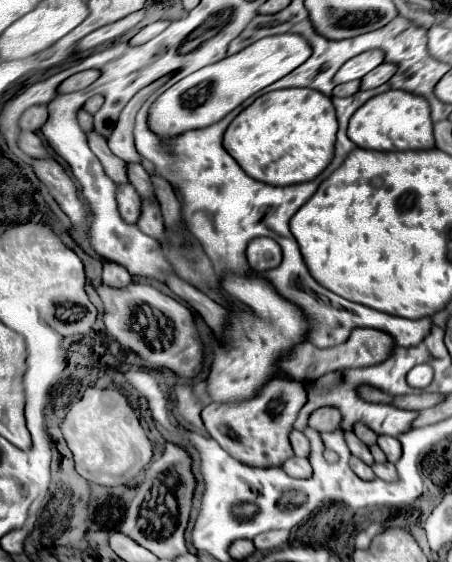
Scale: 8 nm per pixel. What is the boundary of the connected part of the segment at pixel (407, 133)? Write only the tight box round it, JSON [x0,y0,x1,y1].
[347,89,435,151]

